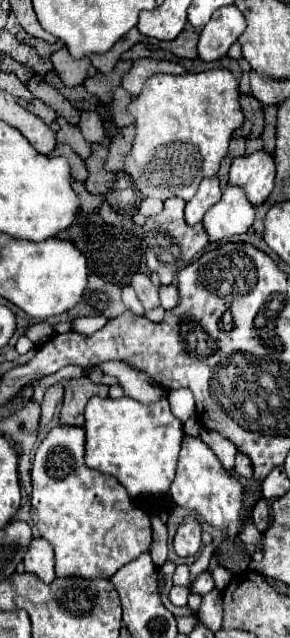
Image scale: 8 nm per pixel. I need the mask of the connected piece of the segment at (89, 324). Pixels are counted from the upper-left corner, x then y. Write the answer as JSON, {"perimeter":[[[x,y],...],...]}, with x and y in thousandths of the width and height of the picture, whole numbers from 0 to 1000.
{"perimeter":[[[355,495],[259,498],[259,502],[245,502],[245,508],[252,508],[252,520],[300,527],[300,524],[328,524],[341,514],[355,514],[369,508],[369,498],[355,498]]]}

